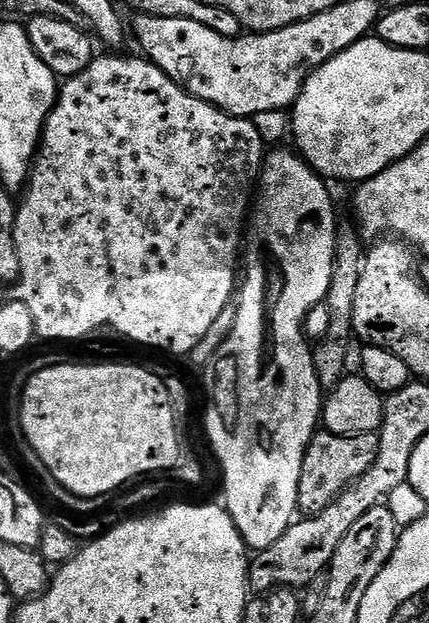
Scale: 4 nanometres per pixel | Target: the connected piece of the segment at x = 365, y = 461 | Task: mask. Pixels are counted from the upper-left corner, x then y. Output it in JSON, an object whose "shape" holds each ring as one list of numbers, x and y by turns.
{"shape":[[325,429,319,430,310,438,308,449,304,453,304,465,300,469,298,482,298,510,303,516,324,513,328,505,338,498,341,491,356,482,372,465,378,456,378,436,333,435]]}

